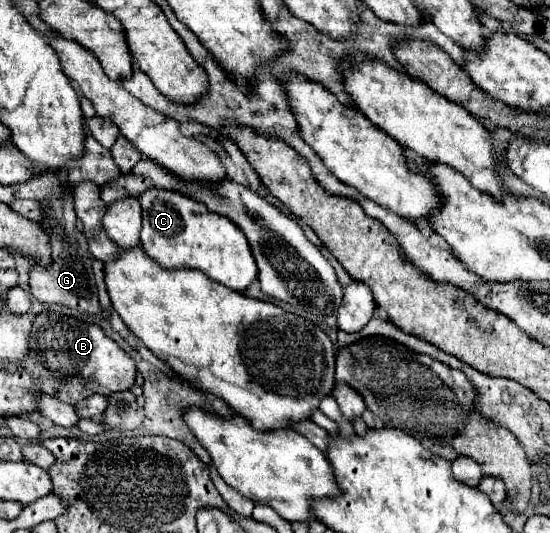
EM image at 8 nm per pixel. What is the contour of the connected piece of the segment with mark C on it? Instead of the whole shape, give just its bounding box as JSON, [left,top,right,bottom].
[138,185,258,291]

